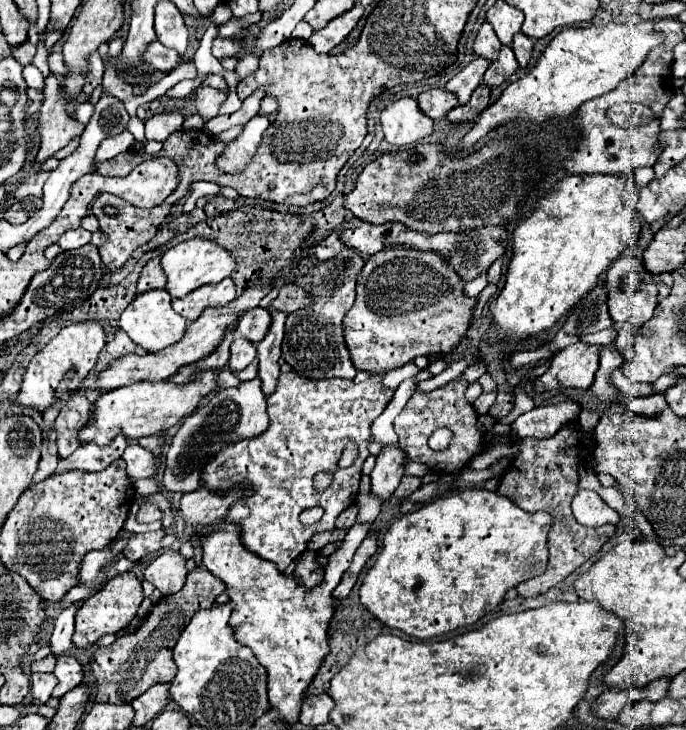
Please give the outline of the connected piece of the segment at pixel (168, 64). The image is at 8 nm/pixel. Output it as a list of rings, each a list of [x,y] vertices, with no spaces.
[[[153,42],[145,52],[145,62],[161,72],[169,72],[171,68],[175,68],[177,60],[179,60],[179,54],[175,50],[165,48],[159,42]]]

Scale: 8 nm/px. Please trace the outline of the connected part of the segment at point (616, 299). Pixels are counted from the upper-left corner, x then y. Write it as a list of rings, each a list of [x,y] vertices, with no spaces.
[[[617,258],[607,270],[609,286],[609,314],[613,322],[631,322],[633,326],[645,324],[657,306],[657,286],[651,280],[651,274],[643,268],[637,258]]]

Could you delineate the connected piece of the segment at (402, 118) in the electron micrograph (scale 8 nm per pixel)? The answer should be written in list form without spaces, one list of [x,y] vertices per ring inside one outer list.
[[[415,98],[391,102],[381,112],[385,140],[395,148],[409,148],[433,134],[433,120],[421,114]]]

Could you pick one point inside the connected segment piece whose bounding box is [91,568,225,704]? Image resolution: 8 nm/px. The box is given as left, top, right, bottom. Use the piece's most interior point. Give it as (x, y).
(124, 670)

